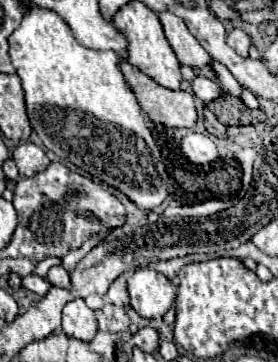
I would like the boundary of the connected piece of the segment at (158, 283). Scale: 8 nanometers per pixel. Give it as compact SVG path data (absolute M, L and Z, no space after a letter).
M138 268L128 278L130 306L148 320L160 320L176 300L176 286L160 272Z

